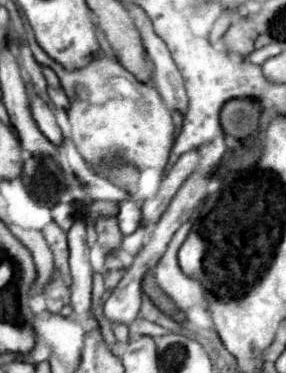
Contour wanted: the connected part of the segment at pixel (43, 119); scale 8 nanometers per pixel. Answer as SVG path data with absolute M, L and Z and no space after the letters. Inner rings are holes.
M40 97L32 99L32 117L36 121L36 125L40 127L40 131L50 139L50 143L54 145L62 145L64 141L64 133L56 123L56 115L54 111L48 107L48 103Z

